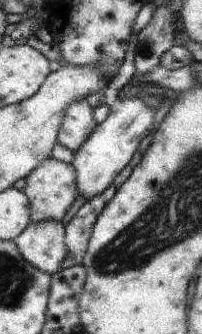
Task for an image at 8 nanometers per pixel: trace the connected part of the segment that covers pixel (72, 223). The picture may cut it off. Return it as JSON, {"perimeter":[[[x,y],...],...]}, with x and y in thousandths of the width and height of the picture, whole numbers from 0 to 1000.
{"perimeter":[[[500,587],[416,608],[366,650],[327,671],[332,769],[307,805],[371,799],[411,787],[411,760],[431,740],[450,677],[500,626],[520,620]]]}

